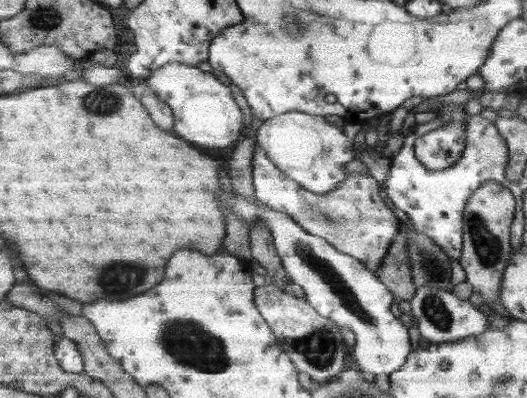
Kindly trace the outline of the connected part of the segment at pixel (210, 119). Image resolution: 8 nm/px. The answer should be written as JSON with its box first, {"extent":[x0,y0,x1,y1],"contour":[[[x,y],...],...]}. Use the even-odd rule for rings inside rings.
{"extent":[147,63,245,149],"contour":[[[169,63],[155,71],[147,80],[151,90],[171,105],[177,117],[177,133],[191,139],[199,147],[225,149],[237,144],[243,137],[245,115],[233,91],[212,72],[185,63]]]}

